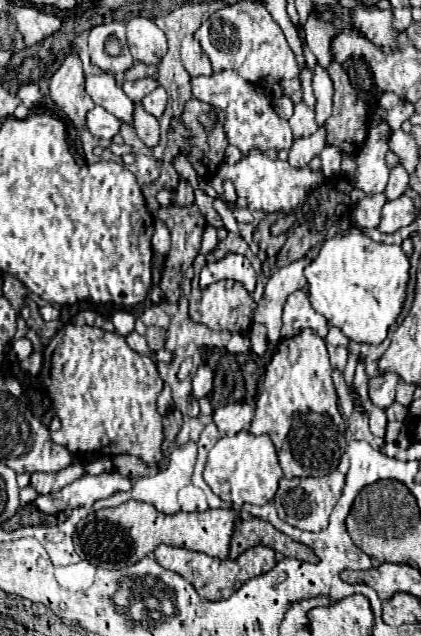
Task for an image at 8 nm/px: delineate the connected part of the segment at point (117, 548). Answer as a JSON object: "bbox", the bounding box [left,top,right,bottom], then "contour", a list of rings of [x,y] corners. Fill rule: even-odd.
{"bbox":[74,501,238,569],"contour":[[[126,501],[118,507],[100,509],[84,517],[76,527],[74,545],[76,553],[82,559],[88,559],[92,565],[104,569],[124,569],[128,565],[134,565],[142,557],[152,553],[160,543],[200,551],[218,559],[228,559],[236,521],[238,513],[234,513],[232,509],[208,509],[204,513],[180,511],[174,515],[164,515],[154,505],[142,501]]]}

